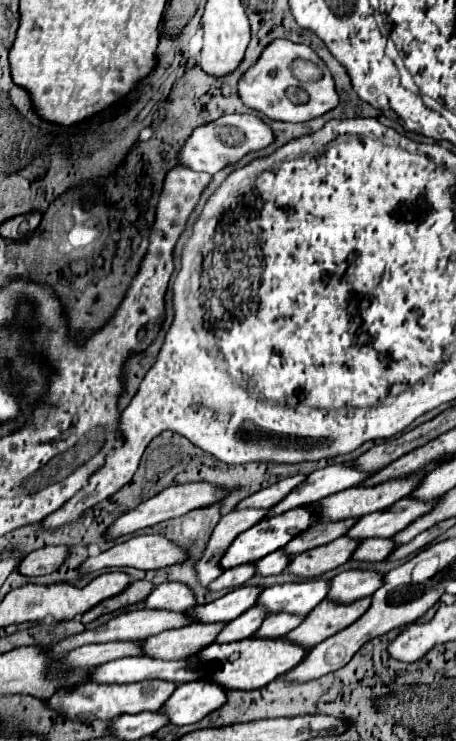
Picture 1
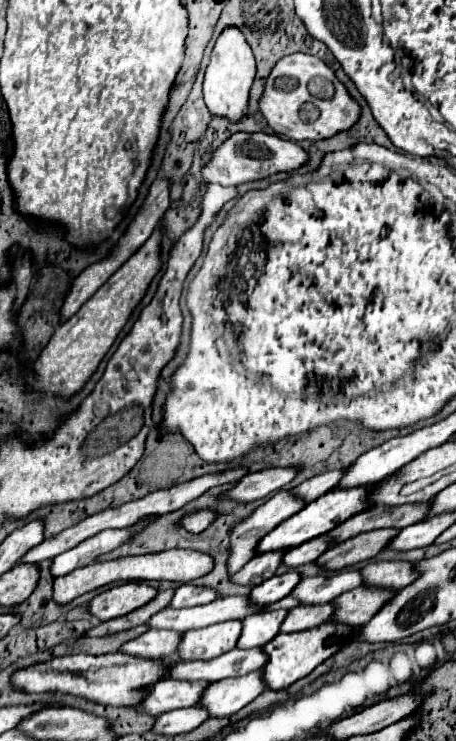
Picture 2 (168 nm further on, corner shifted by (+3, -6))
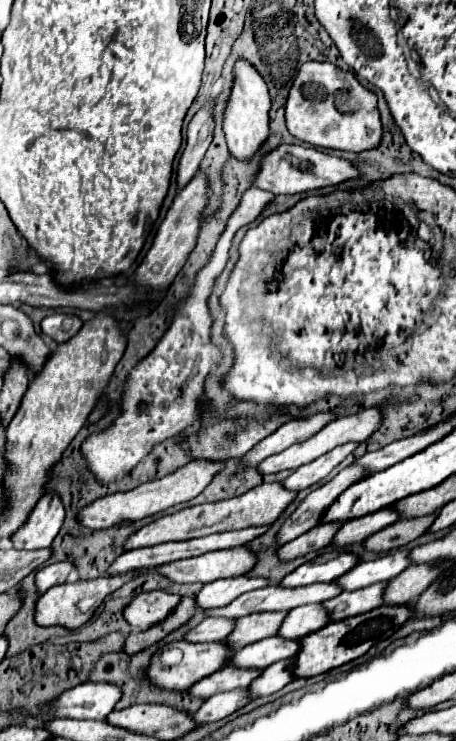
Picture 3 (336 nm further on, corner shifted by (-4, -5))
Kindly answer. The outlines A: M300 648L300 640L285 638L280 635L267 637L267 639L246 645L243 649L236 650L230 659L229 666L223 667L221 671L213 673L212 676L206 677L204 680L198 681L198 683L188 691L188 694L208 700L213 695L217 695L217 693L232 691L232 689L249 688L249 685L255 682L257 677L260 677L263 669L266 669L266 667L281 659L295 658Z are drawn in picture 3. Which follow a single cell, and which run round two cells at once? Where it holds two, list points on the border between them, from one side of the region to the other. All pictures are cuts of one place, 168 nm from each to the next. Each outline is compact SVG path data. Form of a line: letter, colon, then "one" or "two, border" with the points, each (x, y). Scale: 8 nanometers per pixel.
A: two, border (229, 666), (255, 667), (262, 670)

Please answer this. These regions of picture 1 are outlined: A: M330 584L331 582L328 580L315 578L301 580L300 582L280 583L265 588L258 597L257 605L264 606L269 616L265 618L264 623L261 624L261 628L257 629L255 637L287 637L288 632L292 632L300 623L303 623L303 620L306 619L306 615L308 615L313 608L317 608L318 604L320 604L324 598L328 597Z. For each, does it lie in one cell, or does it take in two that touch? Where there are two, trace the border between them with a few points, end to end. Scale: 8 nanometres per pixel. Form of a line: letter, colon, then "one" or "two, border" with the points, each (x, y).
A: two, border (269, 615), (279, 611), (305, 615)

